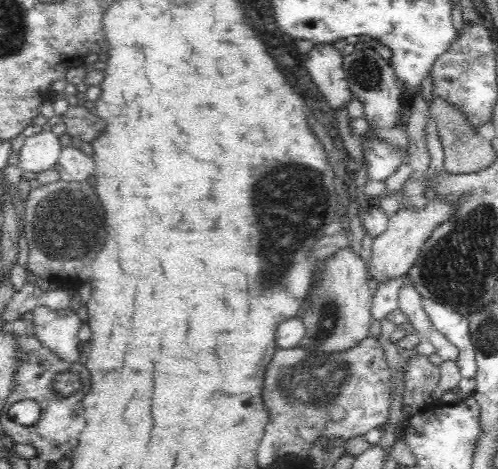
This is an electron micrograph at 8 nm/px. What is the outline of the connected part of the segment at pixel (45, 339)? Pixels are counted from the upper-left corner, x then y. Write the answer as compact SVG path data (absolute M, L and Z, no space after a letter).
M37 305L32 312L34 334L44 348L52 351L66 363L83 362L85 355L80 354L79 348L82 343L78 338L82 320L73 308L55 311Z

